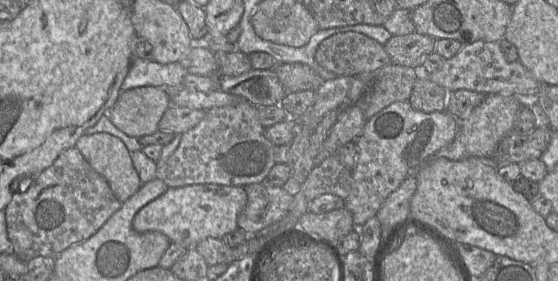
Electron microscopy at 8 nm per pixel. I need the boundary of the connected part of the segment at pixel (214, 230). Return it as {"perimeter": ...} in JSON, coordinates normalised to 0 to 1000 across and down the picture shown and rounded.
{"perimeter":[[[348,655],[303,665],[297,683],[244,758],[237,808],[247,829],[285,822],[297,836],[306,865],[346,883],[369,847],[396,851],[401,836],[425,819],[425,776],[441,726],[443,687],[437,662]]]}

